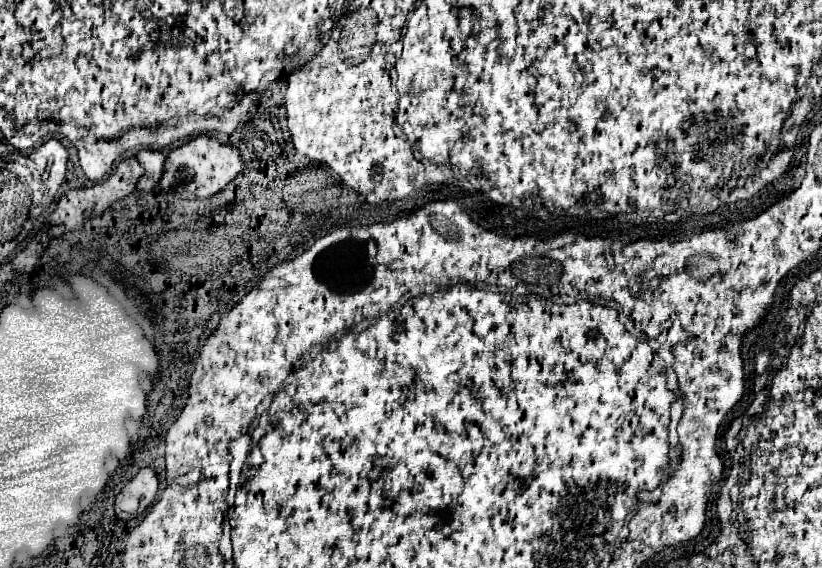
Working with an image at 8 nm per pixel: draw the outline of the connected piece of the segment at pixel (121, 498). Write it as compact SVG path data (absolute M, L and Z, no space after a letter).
M142 468L118 494L114 502L114 512L120 520L130 520L144 512L156 498L158 474L152 468Z

